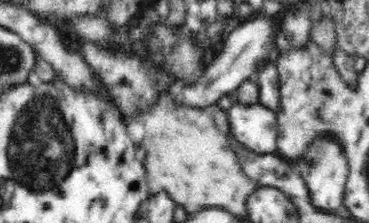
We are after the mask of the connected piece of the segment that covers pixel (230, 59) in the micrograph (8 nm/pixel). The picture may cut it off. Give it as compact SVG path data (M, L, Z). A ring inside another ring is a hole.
M258 16L253 21L242 22L229 34L224 50L214 59L210 67L205 69L197 84L172 89L177 102L184 103L186 106L211 110L222 97L226 97L228 93L233 95L244 81L249 80L250 75L254 71L258 71L258 63L262 63L264 59L272 62L274 57L278 57L273 40L277 35L277 27L275 27L275 21L270 16Z

